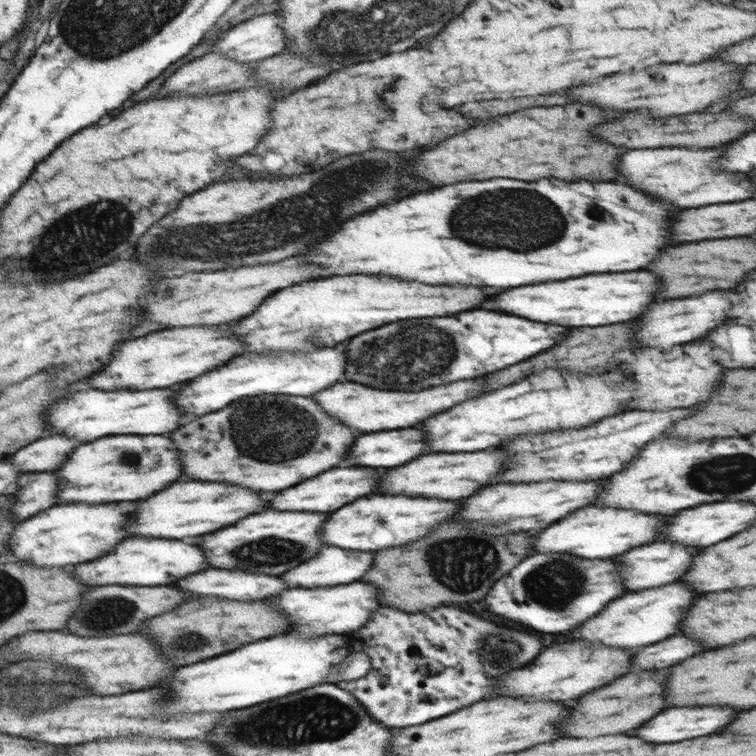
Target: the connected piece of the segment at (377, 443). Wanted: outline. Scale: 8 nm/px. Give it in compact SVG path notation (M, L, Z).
M392 430L364 434L354 442L354 448L346 454L344 462L348 466L370 466L370 468L390 468L410 462L412 458L428 452L424 444L424 434L420 442L420 430Z

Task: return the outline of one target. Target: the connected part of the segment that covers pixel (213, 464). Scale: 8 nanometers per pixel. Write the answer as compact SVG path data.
M286 394L240 398L222 410L200 416L194 422L177 430L178 432L172 432L170 436L174 436L174 440L178 440L178 448L184 450L182 464L186 464L186 476L202 482L238 484L238 486L246 486L262 492L284 490L324 470L340 466L340 460L344 458L346 450L352 446L356 438L352 428L346 428L336 420L328 418L316 406L316 402L310 400L310 397Z

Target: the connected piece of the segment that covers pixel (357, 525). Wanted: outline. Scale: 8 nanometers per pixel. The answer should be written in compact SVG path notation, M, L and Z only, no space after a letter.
M370 496L356 500L354 504L346 504L336 512L330 512L330 520L321 526L321 540L326 546L346 550L382 550L390 546L400 546L426 536L432 526L450 520L458 512L458 506L458 502L434 498Z

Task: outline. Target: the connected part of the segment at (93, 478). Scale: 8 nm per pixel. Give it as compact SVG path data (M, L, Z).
M108 436L106 440L94 440L94 444L84 443L74 447L60 468L56 468L61 486L57 496L62 503L88 502L126 502L148 498L170 482L182 478L180 464L178 464L178 450L172 446L170 438L166 436Z

